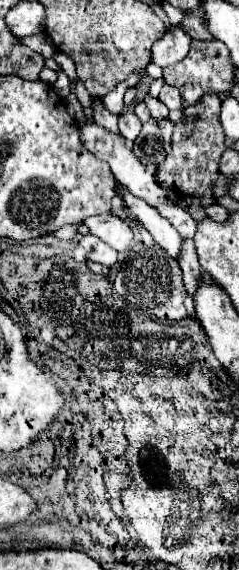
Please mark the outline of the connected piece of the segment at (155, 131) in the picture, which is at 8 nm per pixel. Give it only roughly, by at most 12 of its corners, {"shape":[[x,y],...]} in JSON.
{"shape":[[147,120],[133,142],[145,166],[163,162],[171,148],[173,122]]}

